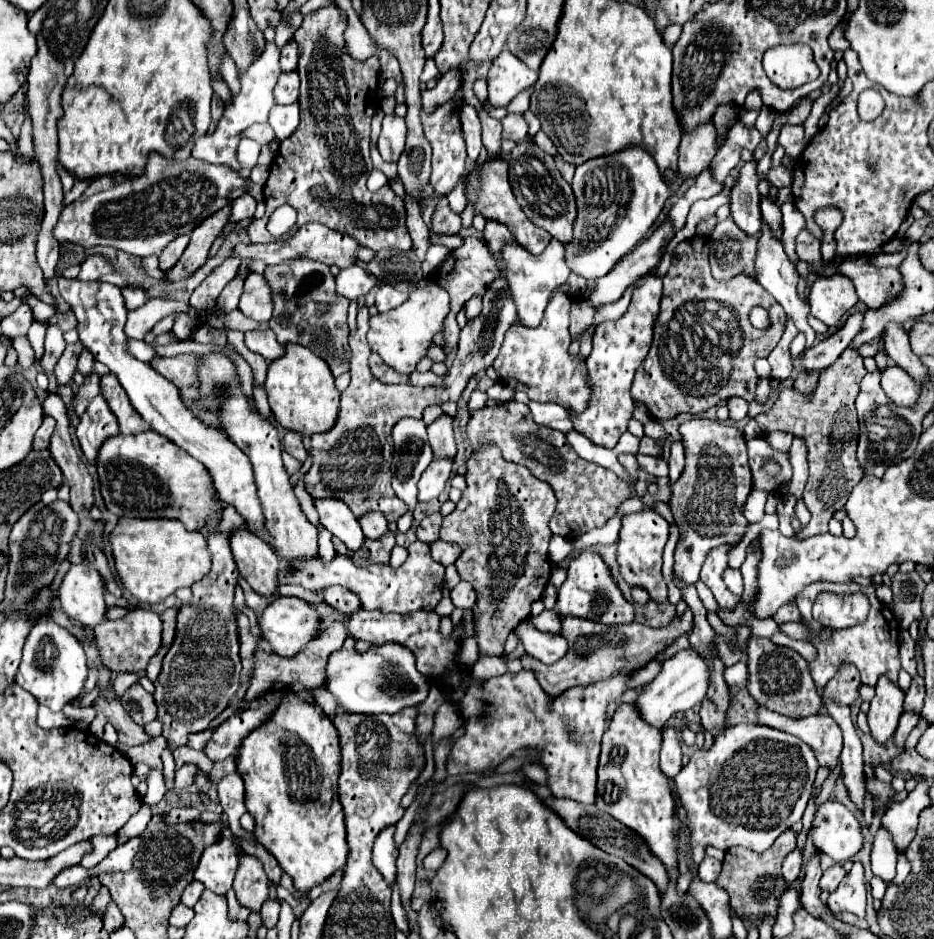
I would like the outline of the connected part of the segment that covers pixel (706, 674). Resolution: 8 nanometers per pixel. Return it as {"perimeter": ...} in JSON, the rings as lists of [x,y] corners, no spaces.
{"perimeter":[[[689,647],[685,651],[679,651],[675,657],[667,659],[663,663],[661,673],[641,691],[641,695],[635,701],[637,709],[641,711],[641,717],[647,723],[663,729],[663,725],[667,723],[667,719],[671,715],[675,715],[677,711],[689,711],[697,703],[701,703],[703,697],[707,695],[707,689],[709,689],[711,663],[713,663],[713,657],[707,661],[707,657],[701,655],[699,651],[695,651],[693,647]]]}

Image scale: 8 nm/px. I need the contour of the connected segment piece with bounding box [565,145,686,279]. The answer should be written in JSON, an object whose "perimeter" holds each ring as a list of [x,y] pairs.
{"perimeter":[[[639,145],[581,163],[571,183],[577,199],[575,237],[565,245],[565,259],[571,271],[587,279],[607,275],[623,255],[645,239],[667,197],[678,191],[685,180],[679,177],[675,185],[667,187],[653,155]]]}

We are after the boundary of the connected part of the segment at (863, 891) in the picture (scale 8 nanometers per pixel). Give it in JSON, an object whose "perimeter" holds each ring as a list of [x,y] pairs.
{"perimeter":[[[857,861],[841,881],[837,891],[829,895],[827,907],[833,915],[853,913],[859,919],[865,919],[865,895],[867,895],[867,885],[863,879],[863,865]]]}

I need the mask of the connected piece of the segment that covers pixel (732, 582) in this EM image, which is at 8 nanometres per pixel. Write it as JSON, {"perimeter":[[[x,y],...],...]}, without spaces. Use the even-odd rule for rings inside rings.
{"perimeter":[[[727,569],[727,571],[723,573],[723,581],[725,581],[727,589],[729,589],[733,595],[741,597],[741,593],[743,593],[743,577],[741,577],[741,571],[739,571],[739,569]]]}

